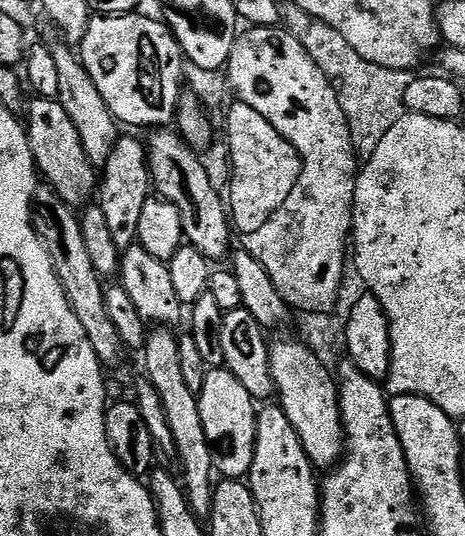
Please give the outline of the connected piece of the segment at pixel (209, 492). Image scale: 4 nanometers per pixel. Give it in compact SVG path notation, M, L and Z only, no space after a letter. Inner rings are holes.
M154 325L146 334L146 346L140 351L140 357L143 367L146 368L145 380L150 381L152 387L156 387L156 395L160 395L160 403L164 403L164 415L168 415L168 427L172 430L172 437L176 439L180 477L184 482L186 497L196 516L206 519L210 516L210 508L214 502L214 456L210 450L208 435L204 431L204 422L200 420L198 395L184 380L183 366L180 363L180 337L178 333L174 334L174 331L164 325Z

